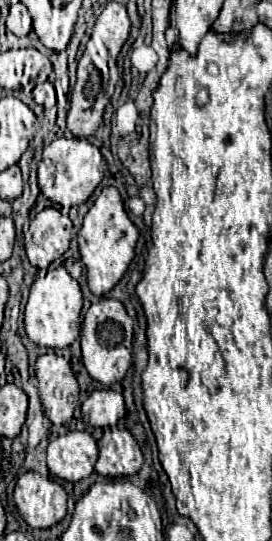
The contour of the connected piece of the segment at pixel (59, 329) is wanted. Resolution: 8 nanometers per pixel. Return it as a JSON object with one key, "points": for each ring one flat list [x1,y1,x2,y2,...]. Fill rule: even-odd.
{"points":[[59,266,47,272,43,278,37,278,31,286,31,294,25,306,25,330,31,342,47,348,65,348,69,346,81,330,81,308,83,308,83,294,81,286,71,274]]}

